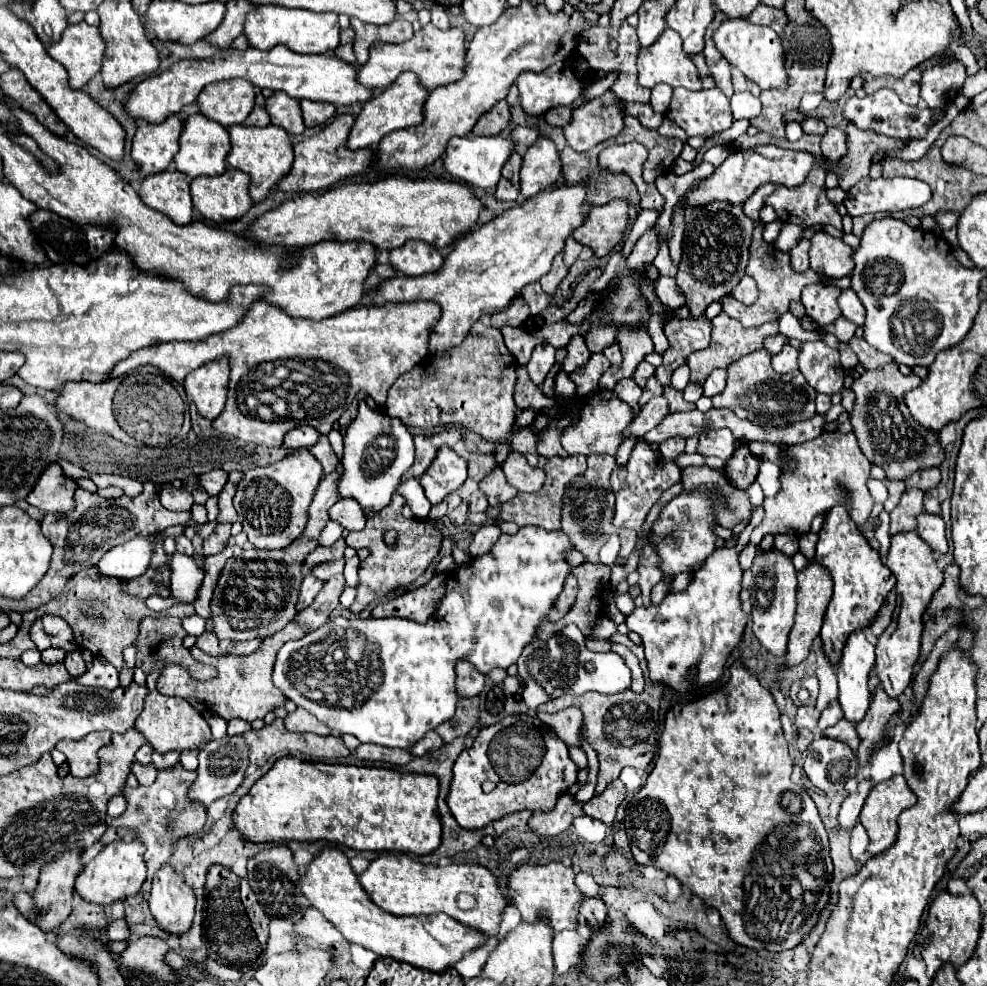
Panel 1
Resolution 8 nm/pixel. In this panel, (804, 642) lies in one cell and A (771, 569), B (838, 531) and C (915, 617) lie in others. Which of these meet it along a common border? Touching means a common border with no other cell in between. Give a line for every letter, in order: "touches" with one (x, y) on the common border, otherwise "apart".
A: touches (794, 616)
B: touches (831, 592)
C: apart

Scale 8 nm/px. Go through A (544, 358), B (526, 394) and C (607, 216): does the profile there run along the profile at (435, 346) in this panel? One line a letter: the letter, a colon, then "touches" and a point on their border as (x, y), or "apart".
A: apart
B: apart
C: touches (582, 224)

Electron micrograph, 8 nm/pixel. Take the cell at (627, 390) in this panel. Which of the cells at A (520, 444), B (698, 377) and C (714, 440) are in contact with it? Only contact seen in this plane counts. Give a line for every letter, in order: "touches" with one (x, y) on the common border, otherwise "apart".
A: apart
B: apart
C: apart

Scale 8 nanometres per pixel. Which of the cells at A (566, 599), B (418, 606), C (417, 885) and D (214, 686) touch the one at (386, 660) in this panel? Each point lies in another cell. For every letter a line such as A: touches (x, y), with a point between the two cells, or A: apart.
A: touches (560, 594)
B: touches (411, 619)
C: apart
D: touches (275, 661)

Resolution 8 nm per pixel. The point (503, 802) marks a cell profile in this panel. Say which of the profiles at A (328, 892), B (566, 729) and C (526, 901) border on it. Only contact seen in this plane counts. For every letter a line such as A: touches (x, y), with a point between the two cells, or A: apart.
A: apart
B: touches (551, 731)
C: apart

